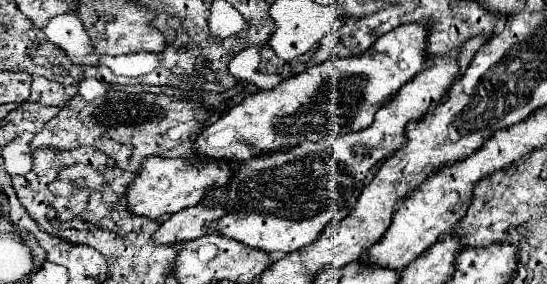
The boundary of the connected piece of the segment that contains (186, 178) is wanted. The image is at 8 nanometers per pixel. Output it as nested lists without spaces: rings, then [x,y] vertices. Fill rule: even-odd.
[[[147,158],[143,162],[143,168],[135,182],[127,190],[127,204],[129,212],[147,216],[147,218],[159,218],[163,214],[175,214],[183,208],[197,206],[209,190],[223,188],[233,178],[231,164],[225,160],[185,160],[185,158]]]

